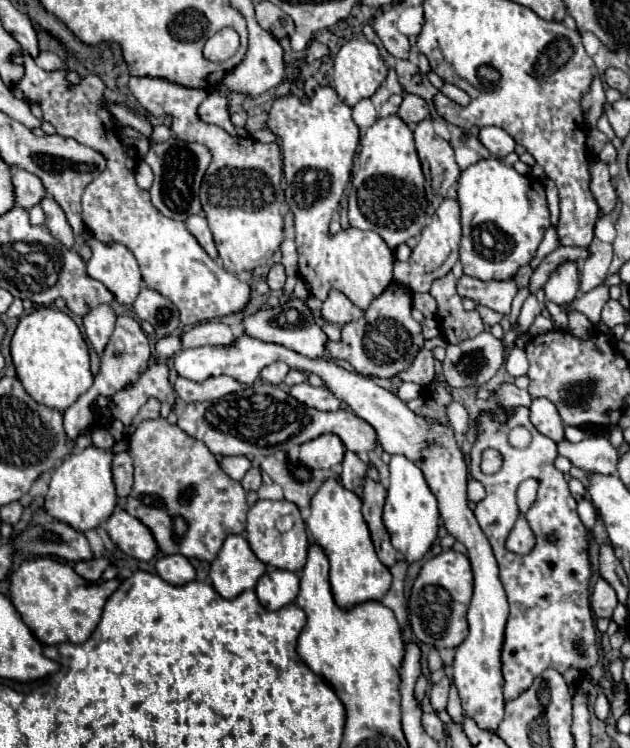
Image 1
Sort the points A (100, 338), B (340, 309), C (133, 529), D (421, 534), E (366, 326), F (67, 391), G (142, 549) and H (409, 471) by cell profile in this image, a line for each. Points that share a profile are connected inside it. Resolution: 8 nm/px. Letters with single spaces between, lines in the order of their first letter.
A
B
C G
D H
E
F

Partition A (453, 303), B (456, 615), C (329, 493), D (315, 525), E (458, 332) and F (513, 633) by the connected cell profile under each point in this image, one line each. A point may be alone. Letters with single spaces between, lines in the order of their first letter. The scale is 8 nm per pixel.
A E
B
C D
F

